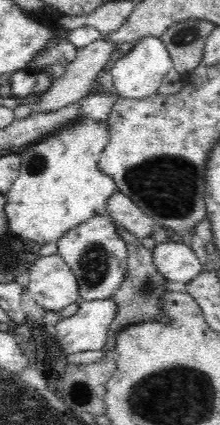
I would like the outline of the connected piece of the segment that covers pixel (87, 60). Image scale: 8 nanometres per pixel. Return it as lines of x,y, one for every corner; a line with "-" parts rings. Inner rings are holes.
102,37
80,48
75,60
67,65
66,71
48,88
40,101
32,106
32,112
53,112
89,95
92,84
96,82
99,72
103,71
114,47
114,42

